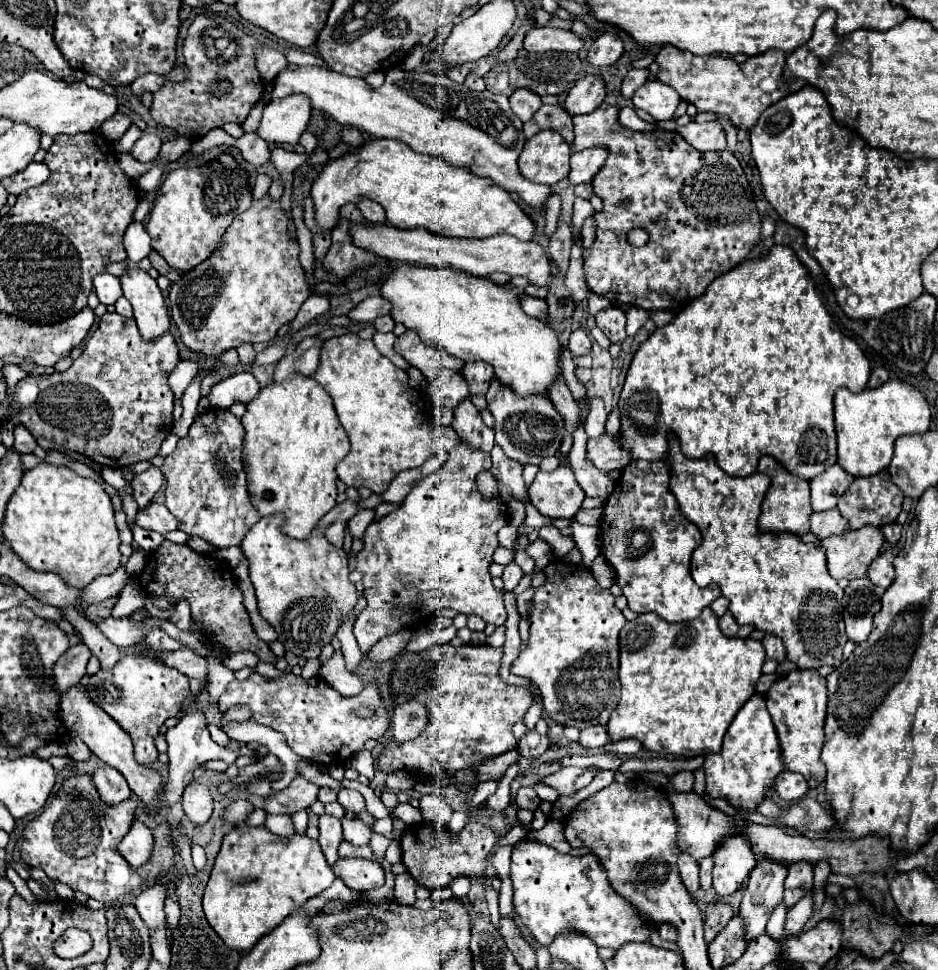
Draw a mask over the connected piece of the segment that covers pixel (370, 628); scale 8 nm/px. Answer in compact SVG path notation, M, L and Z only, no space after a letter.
M458 443L450 453L446 463L432 475L420 479L408 497L398 505L396 511L370 523L364 533L364 549L358 553L358 571L364 573L362 585L368 605L360 611L354 623L354 635L362 653L368 653L382 637L396 633L398 629L416 627L424 623L424 617L450 607L464 615L478 615L486 623L504 625L506 607L504 591L492 585L490 565L492 553L498 547L498 531L508 525L508 505L502 499L484 499L478 491L476 477L482 471L490 471L490 453L480 451L468 443Z

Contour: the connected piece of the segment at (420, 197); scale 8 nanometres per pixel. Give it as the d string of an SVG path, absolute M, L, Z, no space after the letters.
M374 139L342 159L328 163L312 183L316 205L316 223L320 233L330 233L338 223L338 209L344 203L372 199L386 211L390 225L398 229L426 229L444 237L486 239L492 235L514 235L522 241L534 237L534 221L510 199L508 191L492 185L488 177L472 173L468 167L456 167L436 155L422 155L400 141Z

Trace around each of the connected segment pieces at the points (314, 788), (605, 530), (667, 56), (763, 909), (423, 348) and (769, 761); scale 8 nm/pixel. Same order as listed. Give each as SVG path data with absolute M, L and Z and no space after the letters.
M296 775L296 779L292 779L292 783L286 789L272 793L268 799L258 797L254 793L248 793L248 801L254 807L264 809L266 813L288 813L288 815L292 815L296 811L310 807L318 799L318 791L320 791L318 785L306 781L302 775Z
M636 461L622 471L622 479L616 483L614 493L604 503L604 517L600 523L602 533L602 555L616 571L616 583L622 587L624 597L628 599L628 607L636 613L658 613L668 623L692 621L696 619L704 607L708 607L714 599L722 595L718 585L710 585L706 589L696 587L690 577L690 557L692 551L700 545L702 535L694 523L684 519L678 511L676 499L668 491L670 471L664 461Z
M662 45L662 49L656 55L656 63L660 61L660 75L658 79L670 87L676 89L676 93L686 99L688 103L696 105L700 111L724 115L730 119L738 129L748 131L760 117L760 113L768 107L762 105L762 95L764 91L760 89L760 81L770 77L778 81L778 99L800 91L806 81L798 77L784 77L784 67L786 67L786 53L780 49L770 49L766 53L760 53L756 57L750 57L744 63L736 63L734 59L724 59L720 55L706 55L706 57L696 57L688 51L680 51L678 47L672 45Z
M760 857L756 867L752 869L740 905L740 917L746 927L746 943L764 933L772 911L782 901L788 867L790 865L786 865L784 861L776 863L774 859Z
M406 329L398 339L396 339L396 345L394 349L416 369L420 369L430 381L436 379L436 375L448 367L448 369L454 369L458 371L464 363L456 357L450 357L444 349L440 347L432 347L432 345L426 345L416 331L412 329Z
M752 695L744 707L736 713L732 725L726 731L722 751L716 755L706 755L706 793L710 799L722 799L732 807L756 811L764 801L766 791L774 787L776 777L784 771L782 749L774 723L766 711L766 701L762 695Z

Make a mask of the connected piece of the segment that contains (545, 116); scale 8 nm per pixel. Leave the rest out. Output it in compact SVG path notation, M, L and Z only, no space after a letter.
M542 105L542 107L534 113L534 117L523 124L523 133L526 139L529 139L532 135L538 133L538 131L542 131L542 129L560 131L568 145L572 145L572 141L574 141L572 117L570 117L568 111L564 111L564 108L560 105Z

